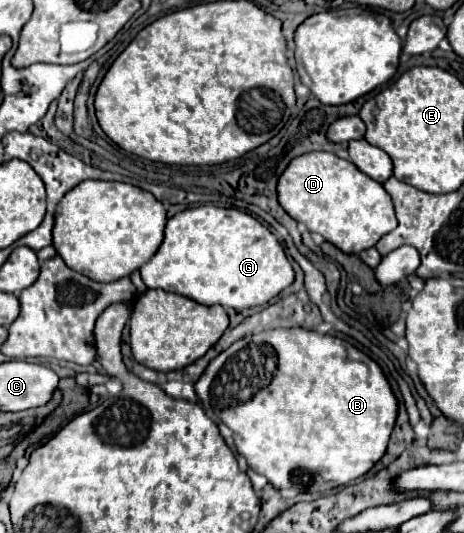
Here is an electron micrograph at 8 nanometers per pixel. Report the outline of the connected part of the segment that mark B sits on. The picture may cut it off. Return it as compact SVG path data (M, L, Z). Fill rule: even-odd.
M277 328L277 330L265 330L265 332L259 332L259 334L253 334L243 340L233 342L225 352L221 352L215 360L209 362L207 372L203 372L195 384L195 392L197 392L203 408L211 408L211 412L215 416L219 416L219 420L233 430L233 442L235 442L237 452L241 456L245 456L247 464L257 474L265 476L273 488L277 488L277 490L295 488L297 492L329 492L337 486L345 486L345 484L357 480L359 476L369 472L381 460L381 456L385 454L387 442L389 442L389 434L395 424L397 398L393 396L391 386L389 386L383 370L377 366L377 362L373 362L367 354L363 354L359 348L355 348L347 340L339 340L339 338L327 336L327 334L317 334L317 332L311 332L305 328L289 328L287 334L289 334L289 338L283 338L283 328Z

